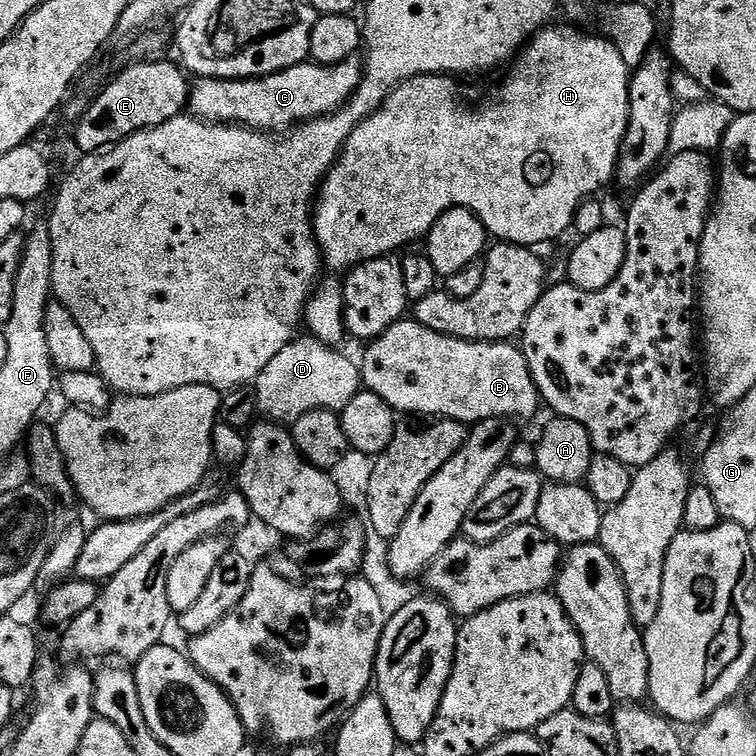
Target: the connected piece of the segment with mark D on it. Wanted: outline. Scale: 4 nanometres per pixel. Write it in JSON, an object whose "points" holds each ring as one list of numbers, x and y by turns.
{"points":[[311,334,297,335,270,358,254,382,258,394,259,415,281,425,291,425,302,414,326,410,337,414,362,390,360,364,343,356,339,347,323,344]]}

